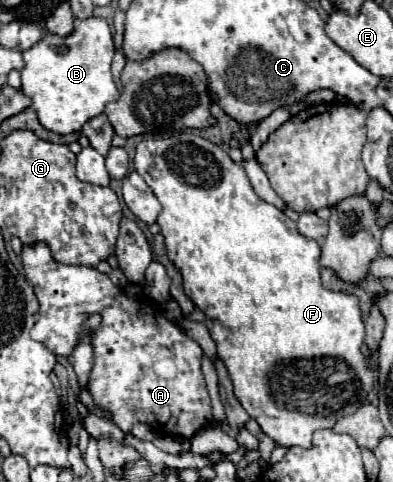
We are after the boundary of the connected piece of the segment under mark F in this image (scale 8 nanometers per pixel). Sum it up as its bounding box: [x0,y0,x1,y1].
[135,131,373,447]

